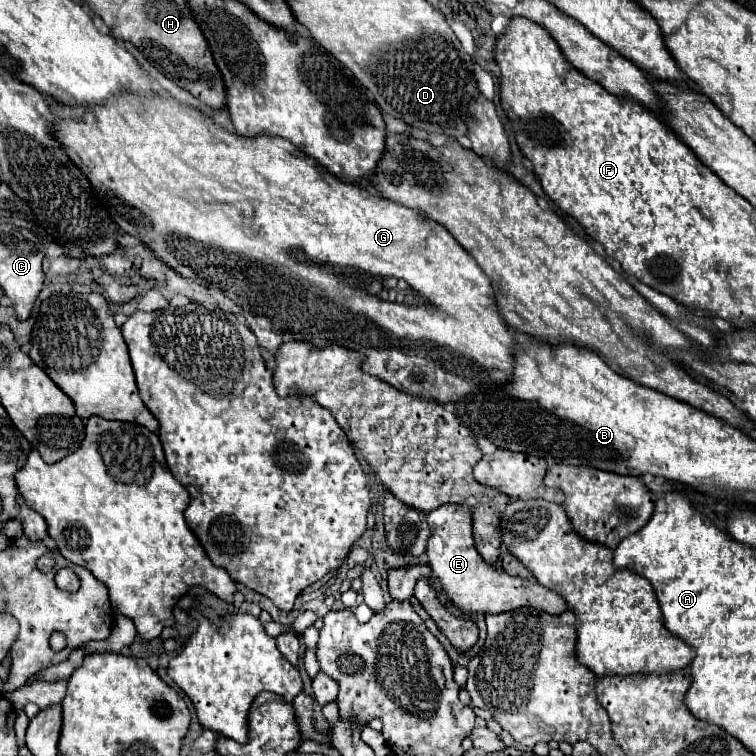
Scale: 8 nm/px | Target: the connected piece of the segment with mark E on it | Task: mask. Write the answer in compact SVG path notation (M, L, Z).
M444 504L438 506L428 514L430 524L430 538L426 546L428 566L432 568L434 576L442 584L442 590L446 592L446 598L450 604L460 608L466 614L502 614L516 608L536 608L544 610L548 614L562 614L568 606L562 596L556 592L544 588L534 578L514 578L508 576L504 570L496 570L494 566L486 564L482 556L476 552L474 540L472 540L472 520L470 512L456 504Z

